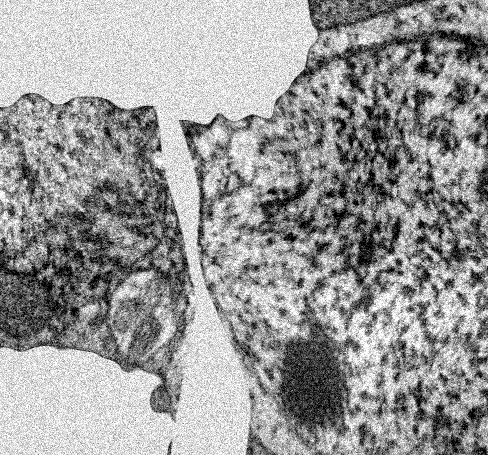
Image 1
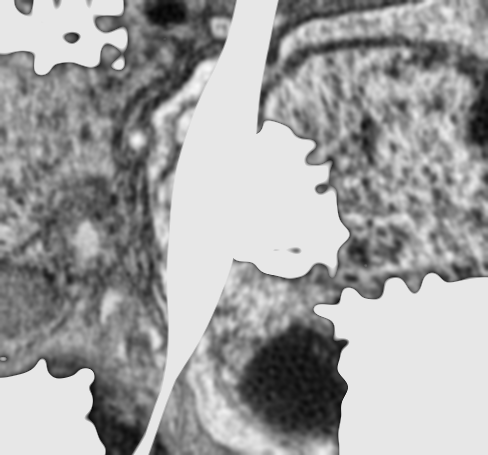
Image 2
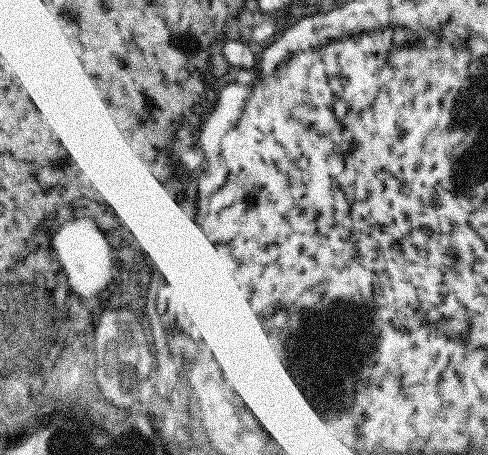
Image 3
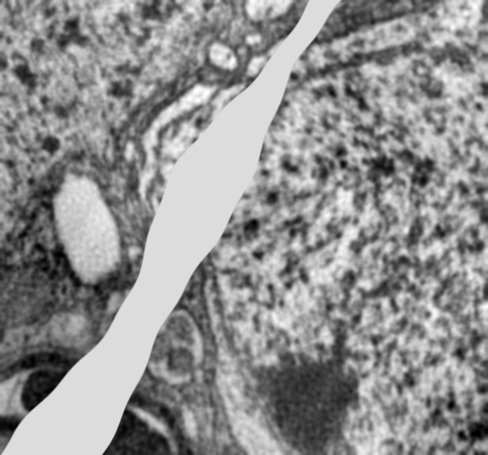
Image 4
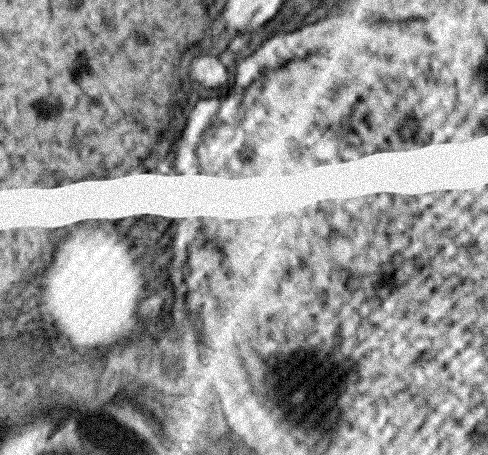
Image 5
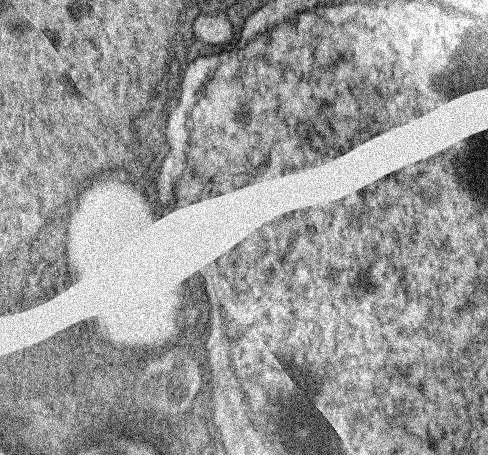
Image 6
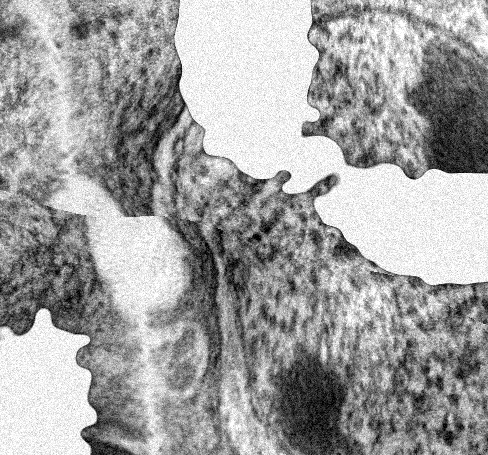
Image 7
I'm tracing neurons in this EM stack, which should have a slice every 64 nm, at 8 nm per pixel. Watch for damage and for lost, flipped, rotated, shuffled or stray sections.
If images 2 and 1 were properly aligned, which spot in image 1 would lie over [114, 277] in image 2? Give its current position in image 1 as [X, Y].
[137, 274]

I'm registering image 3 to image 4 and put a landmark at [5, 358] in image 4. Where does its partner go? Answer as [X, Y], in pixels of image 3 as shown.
[19, 426]

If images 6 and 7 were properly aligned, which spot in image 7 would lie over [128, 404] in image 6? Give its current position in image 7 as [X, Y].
[129, 392]

